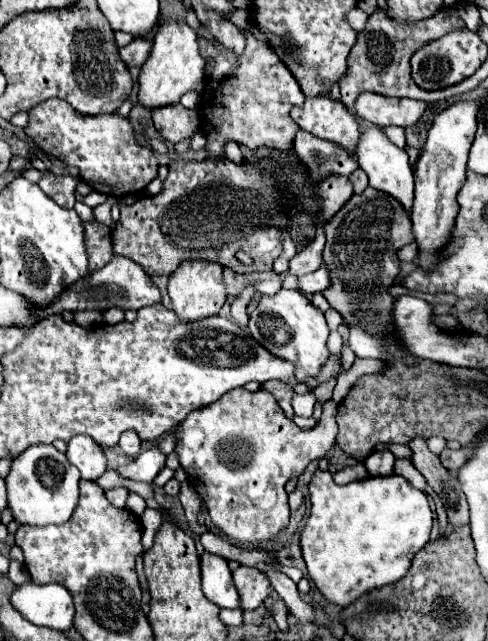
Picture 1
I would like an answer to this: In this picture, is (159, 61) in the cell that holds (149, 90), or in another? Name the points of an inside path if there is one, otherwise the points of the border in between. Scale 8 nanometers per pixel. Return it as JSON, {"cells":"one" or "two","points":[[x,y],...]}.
{"cells":"one","points":[[158,76]]}

